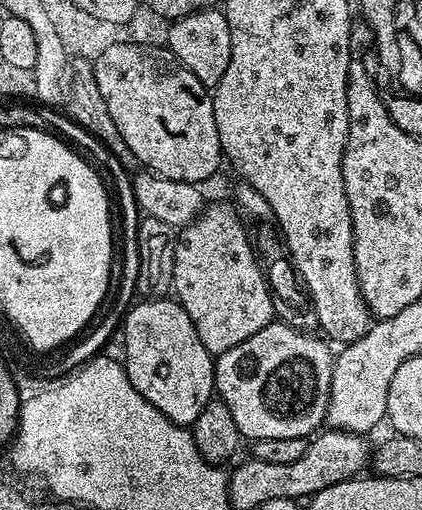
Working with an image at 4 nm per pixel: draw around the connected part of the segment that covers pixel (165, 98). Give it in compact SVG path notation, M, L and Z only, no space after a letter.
M116 44L102 52L94 65L98 92L102 92L106 108L110 108L110 120L114 120L118 132L122 132L122 140L126 140L126 148L138 156L140 166L145 171L193 184L201 184L215 176L220 162L222 166L222 151L218 140L218 124L214 124L214 104L209 87L203 86L198 76L187 70L172 55L171 50L163 46Z

